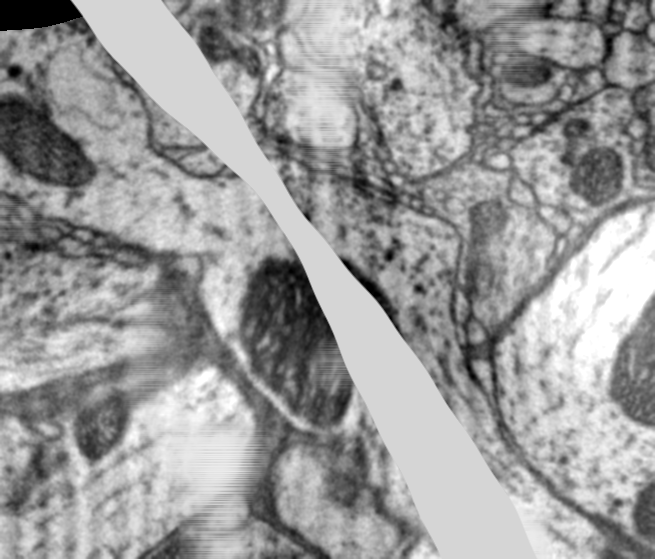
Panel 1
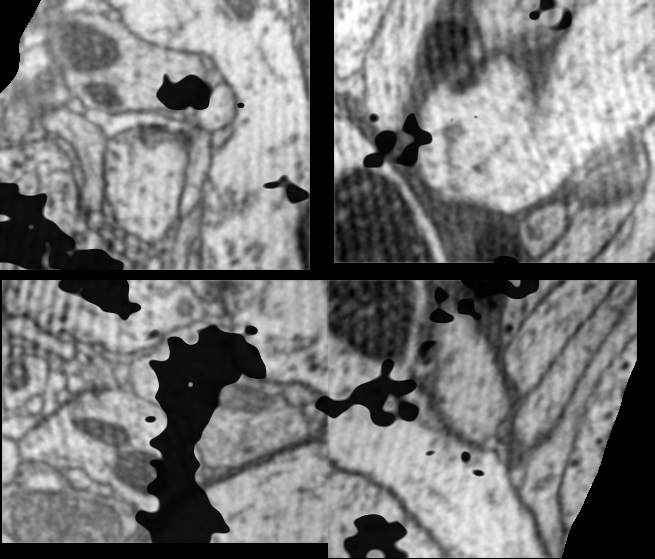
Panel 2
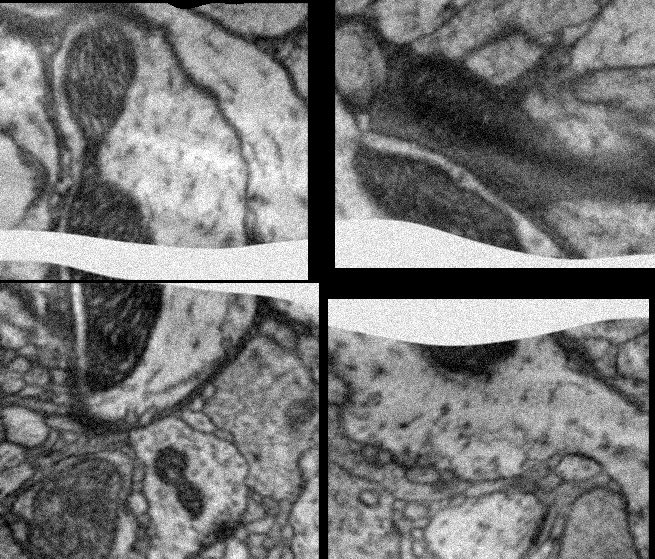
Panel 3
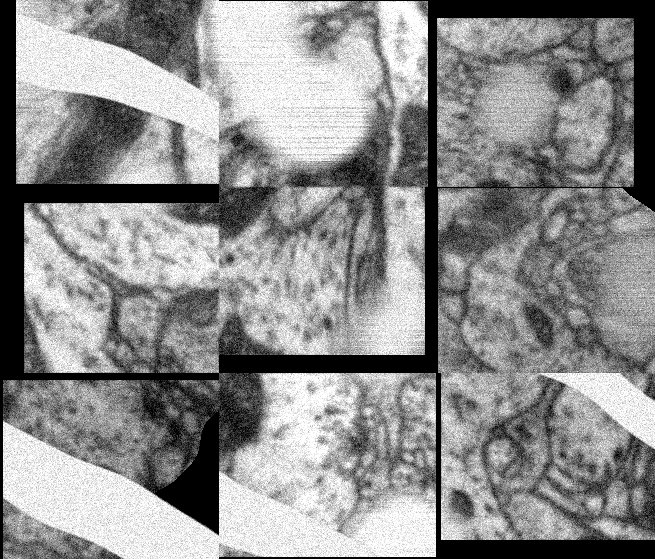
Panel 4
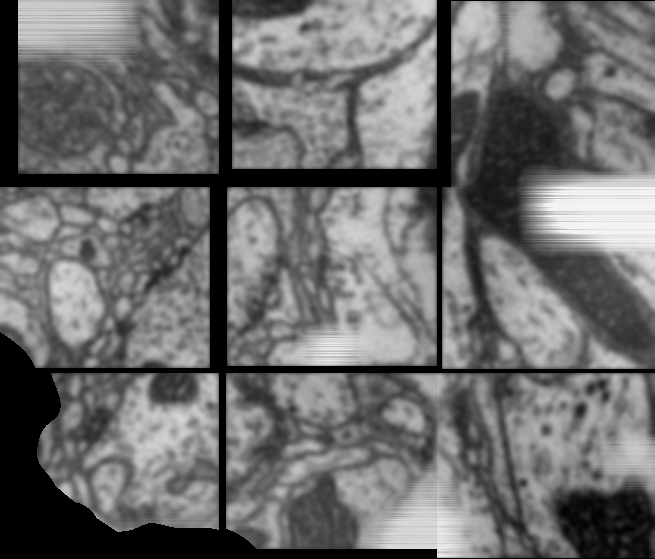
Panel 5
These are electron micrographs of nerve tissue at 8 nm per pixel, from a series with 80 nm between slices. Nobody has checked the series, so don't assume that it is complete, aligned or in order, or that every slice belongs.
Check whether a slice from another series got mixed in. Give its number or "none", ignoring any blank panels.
none

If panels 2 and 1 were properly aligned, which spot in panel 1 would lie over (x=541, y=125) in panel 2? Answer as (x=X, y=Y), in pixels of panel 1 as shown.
(x=134, y=500)

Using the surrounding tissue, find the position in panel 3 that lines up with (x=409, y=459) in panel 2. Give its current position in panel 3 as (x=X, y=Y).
(x=264, y=135)

